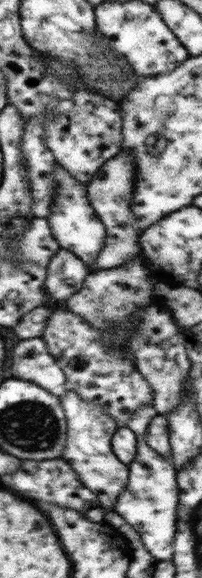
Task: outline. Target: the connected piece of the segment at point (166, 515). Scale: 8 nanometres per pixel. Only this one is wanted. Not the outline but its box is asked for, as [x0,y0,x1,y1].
[113,405,179,561]

